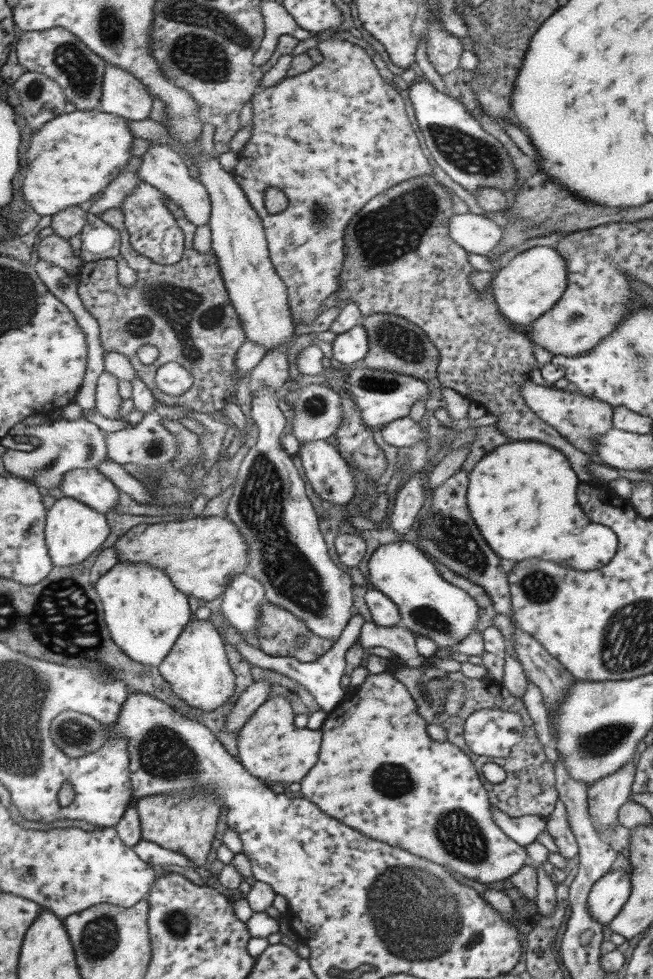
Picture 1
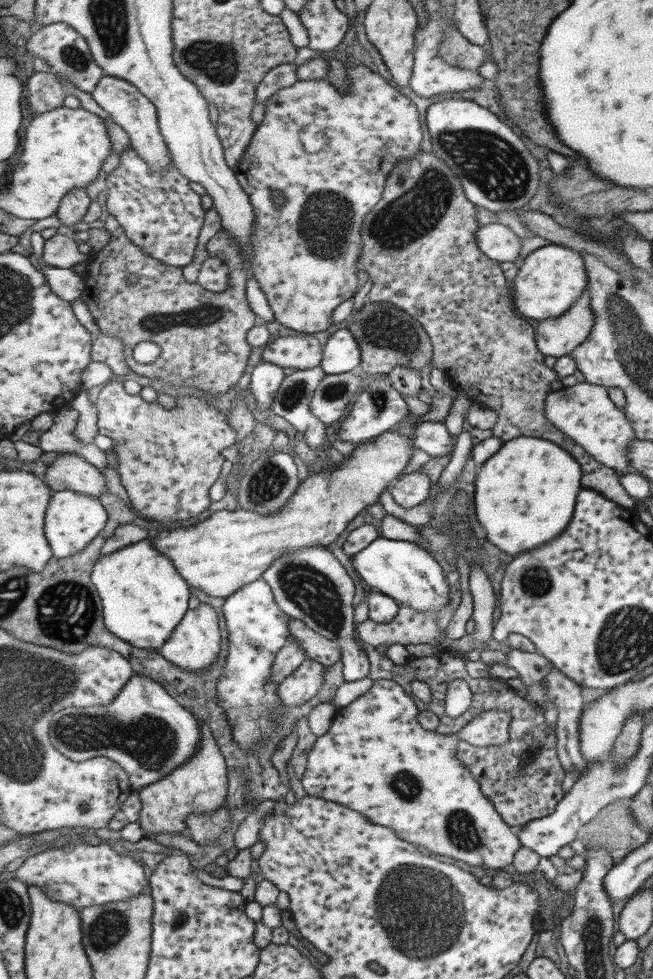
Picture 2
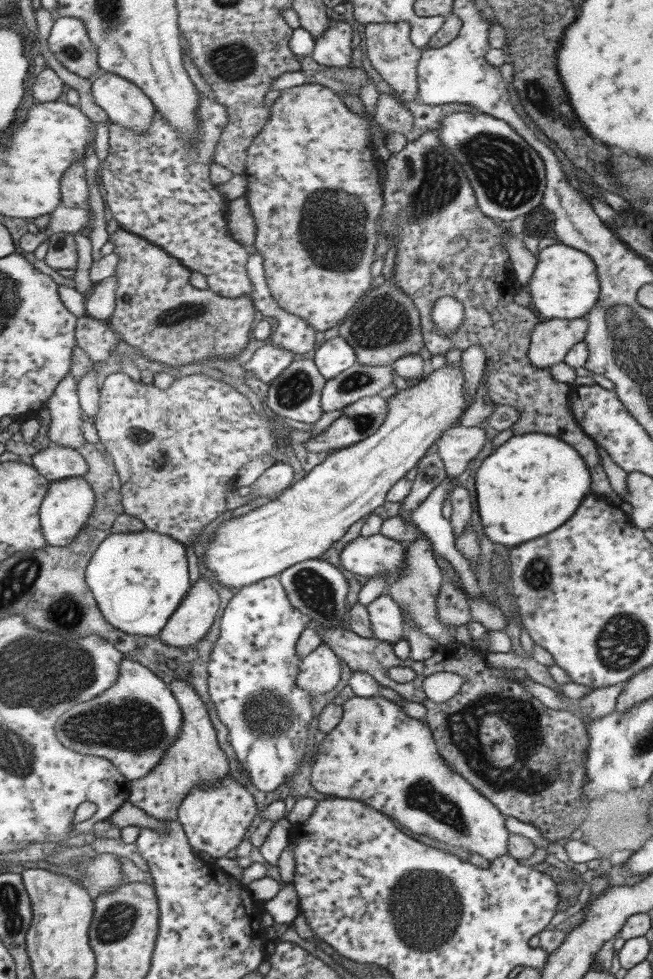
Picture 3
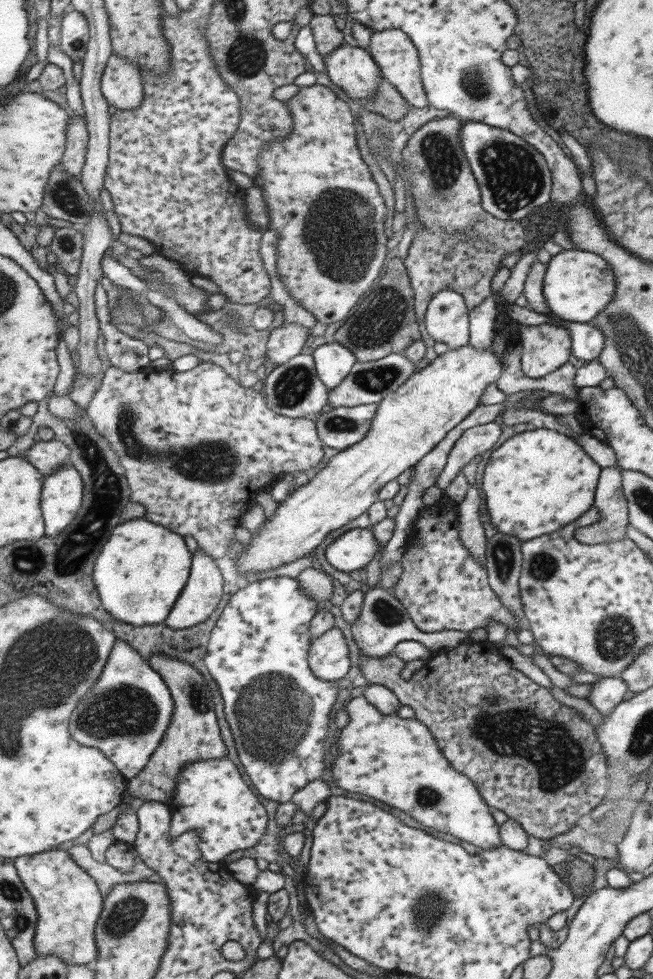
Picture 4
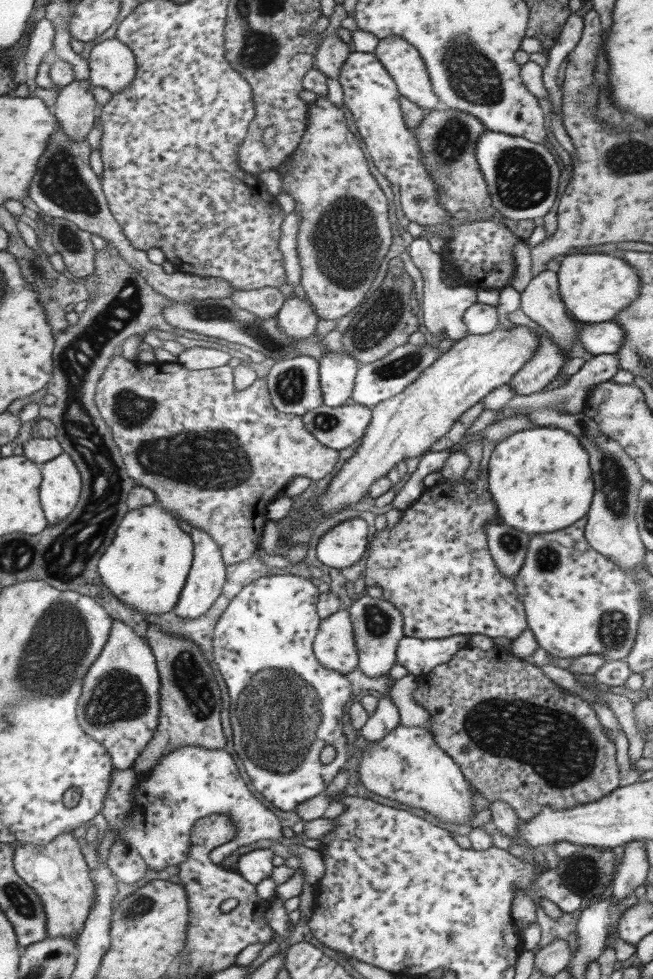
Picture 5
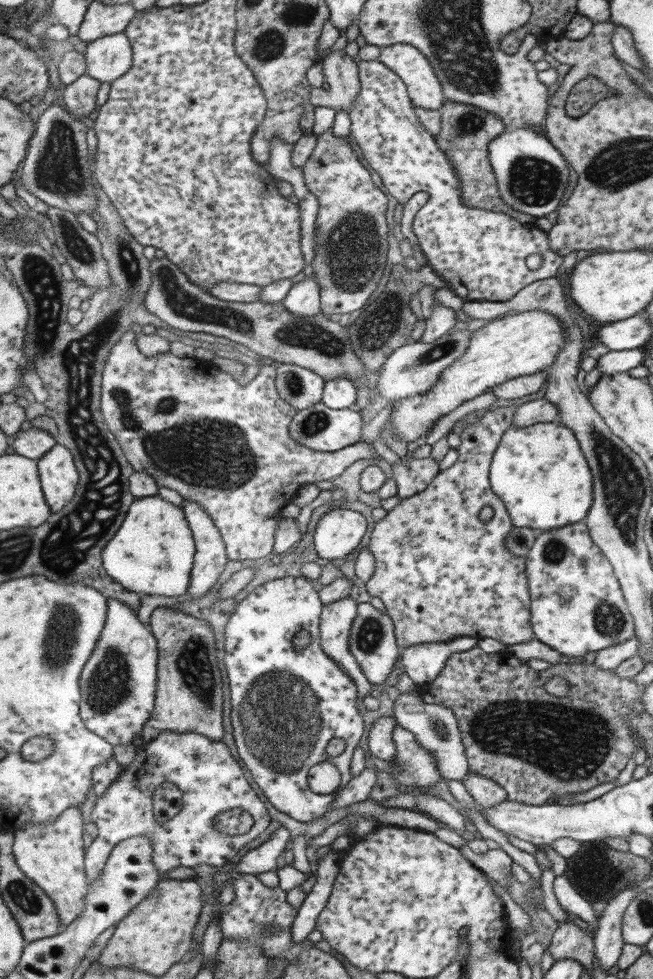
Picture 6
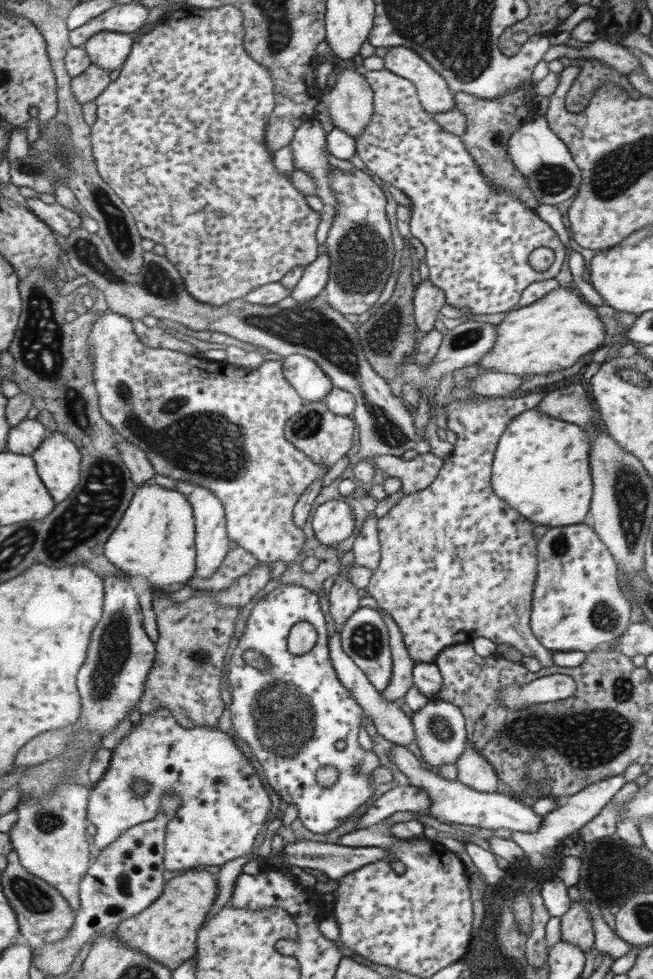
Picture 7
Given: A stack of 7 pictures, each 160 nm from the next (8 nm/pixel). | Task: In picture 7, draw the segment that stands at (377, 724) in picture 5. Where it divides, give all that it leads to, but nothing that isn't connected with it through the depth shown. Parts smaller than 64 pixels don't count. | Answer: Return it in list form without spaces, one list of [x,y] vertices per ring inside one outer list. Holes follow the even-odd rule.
[[[395,745],[390,750],[390,760],[409,778],[411,786],[417,786],[417,788],[421,788],[421,790],[425,790],[431,795],[433,804],[430,806],[429,811],[431,817],[440,822],[465,824],[491,830],[505,828],[505,830],[518,830],[519,832],[535,832],[540,828],[543,816],[533,813],[529,805],[518,801],[513,796],[473,790],[473,788],[461,783],[458,779],[456,782],[449,782],[449,780],[439,776],[438,773],[435,774],[423,768],[423,760],[414,748]]]

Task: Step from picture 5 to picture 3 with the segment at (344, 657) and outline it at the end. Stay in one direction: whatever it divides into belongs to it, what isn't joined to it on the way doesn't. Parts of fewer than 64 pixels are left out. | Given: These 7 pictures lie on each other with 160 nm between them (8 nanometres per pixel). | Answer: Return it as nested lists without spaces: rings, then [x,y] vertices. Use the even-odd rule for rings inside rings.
[[[323,644],[301,659],[296,683],[315,696],[329,694],[341,680],[342,662],[331,647]]]

